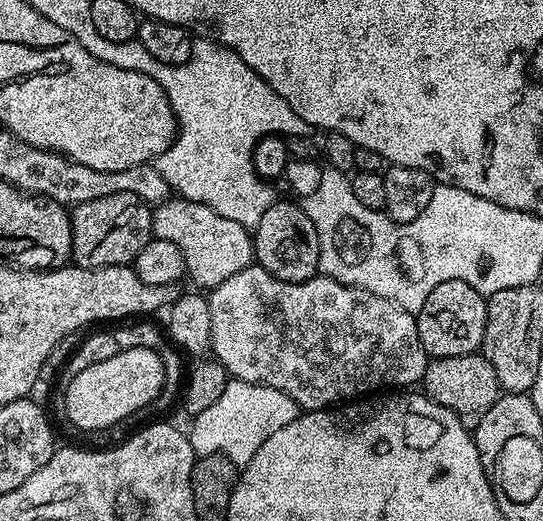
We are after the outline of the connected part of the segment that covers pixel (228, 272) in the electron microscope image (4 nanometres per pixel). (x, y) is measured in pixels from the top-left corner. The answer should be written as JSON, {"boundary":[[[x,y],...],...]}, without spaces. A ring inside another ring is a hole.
{"boundary":[[[169,197],[164,202],[155,204],[152,234],[155,238],[170,241],[182,249],[187,274],[190,279],[192,275],[192,283],[196,286],[193,288],[196,289],[211,289],[235,280],[242,269],[253,266],[254,263],[249,228],[238,225],[238,221],[230,221],[230,217],[222,217],[222,213],[214,213],[214,209],[198,201]]]}

